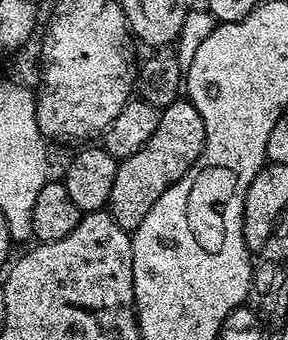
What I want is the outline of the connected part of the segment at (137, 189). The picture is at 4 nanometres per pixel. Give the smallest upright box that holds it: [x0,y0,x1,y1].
[107,98,205,234]

